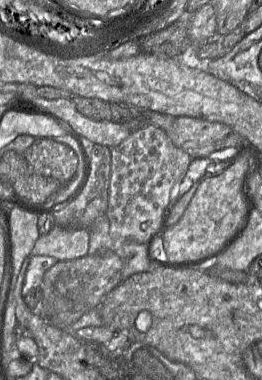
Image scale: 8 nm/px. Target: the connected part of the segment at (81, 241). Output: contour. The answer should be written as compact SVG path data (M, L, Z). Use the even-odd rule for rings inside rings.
M55 226L40 236L32 255L49 256L57 261L69 261L86 256L90 243L90 232L86 228L64 228Z

